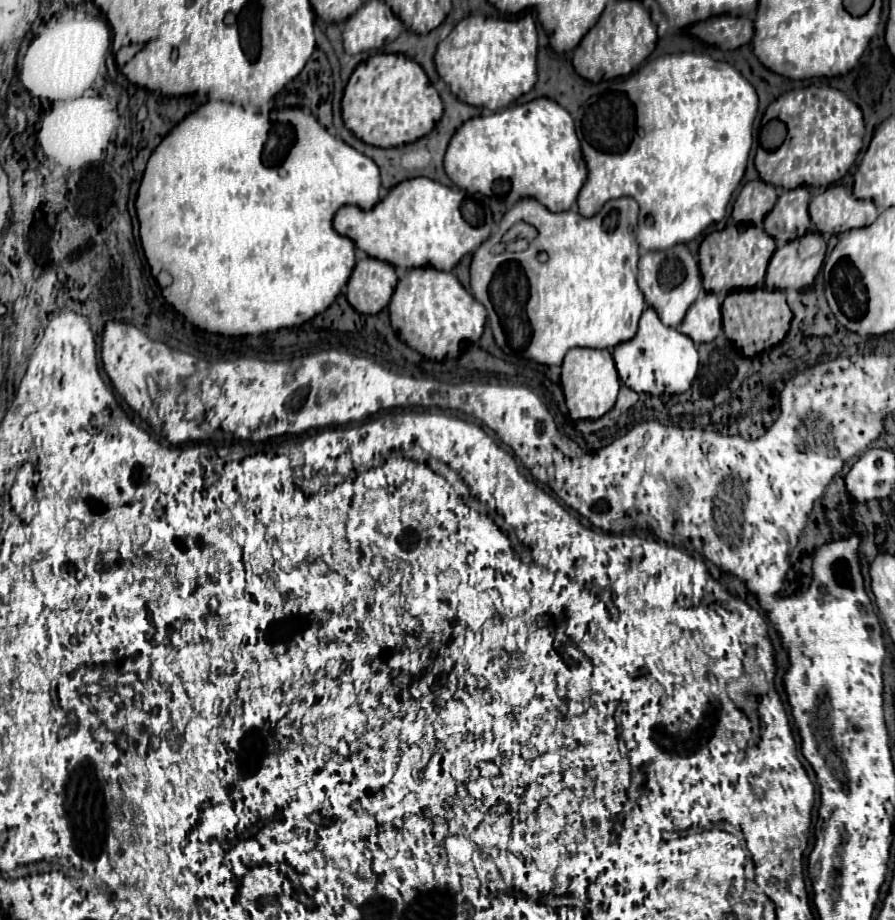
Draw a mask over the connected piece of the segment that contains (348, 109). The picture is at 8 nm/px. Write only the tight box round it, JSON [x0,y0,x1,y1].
[341,53,443,147]

